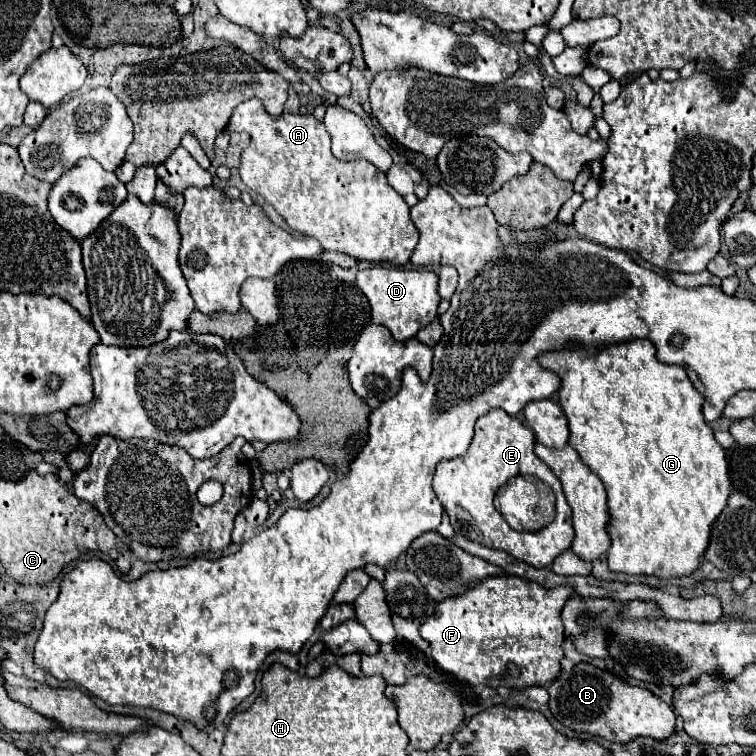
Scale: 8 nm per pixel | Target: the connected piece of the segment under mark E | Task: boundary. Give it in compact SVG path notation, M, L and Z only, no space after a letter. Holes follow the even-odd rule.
M497 408L489 410L475 424L475 436L467 454L455 460L441 462L437 466L437 472L433 478L433 492L435 496L439 496L439 502L449 514L451 526L455 528L457 536L465 536L487 548L503 550L511 554L515 560L521 560L529 566L549 568L561 552L571 548L571 542L573 542L571 508L563 496L559 480L549 472L547 464L543 464L535 456L533 446L535 446L535 434L529 428L525 428L519 420L515 420L503 410L497 410ZM517 476L535 476L543 480L553 490L553 494L557 494L555 520L537 532L513 530L503 520L501 512L493 506L493 494L497 494L501 486L505 486L511 478L517 478Z

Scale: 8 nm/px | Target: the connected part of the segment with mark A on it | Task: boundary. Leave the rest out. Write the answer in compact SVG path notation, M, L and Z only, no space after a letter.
M251 98L235 108L231 116L231 130L249 132L251 136L249 146L241 154L239 174L243 184L251 192L263 196L285 218L291 230L319 240L323 250L339 252L359 262L391 262L395 266L409 262L415 244L419 242L419 230L409 218L409 206L389 186L385 174L379 172L371 162L343 162L335 158L329 150L327 130L313 114L283 112L279 118L273 118L263 108L261 100Z

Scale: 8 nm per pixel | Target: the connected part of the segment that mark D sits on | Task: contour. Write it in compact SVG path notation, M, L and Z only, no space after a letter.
M373 266L357 272L357 286L367 296L371 306L371 320L375 324L387 326L395 340L413 338L423 326L427 326L437 316L439 294L437 294L437 274L421 270L401 270L401 268L383 268Z

